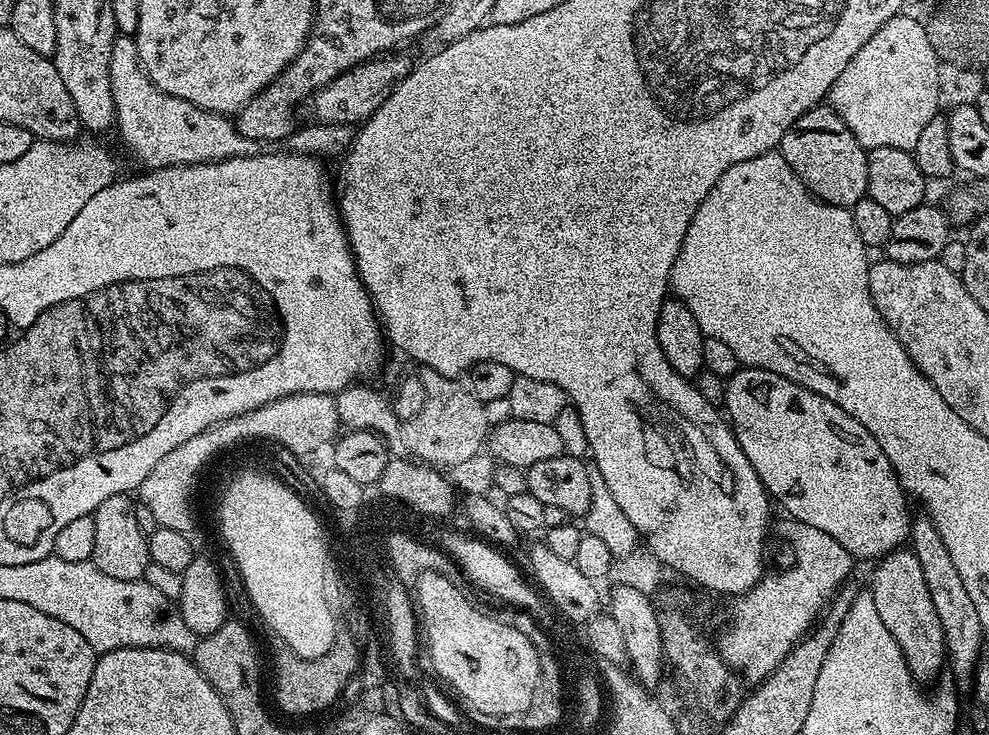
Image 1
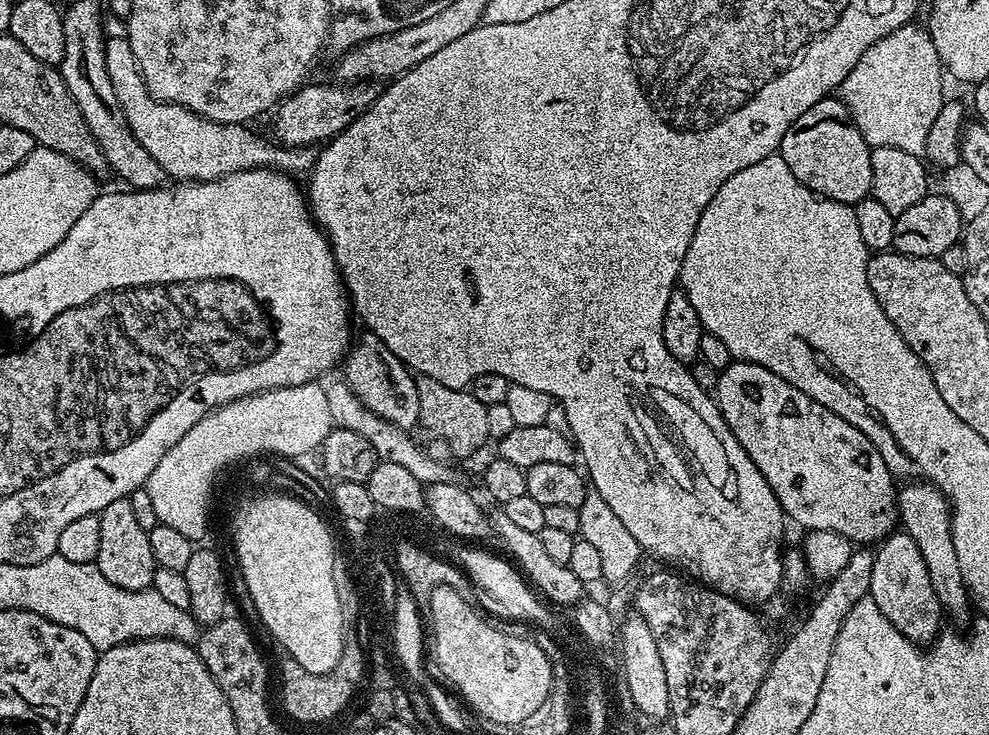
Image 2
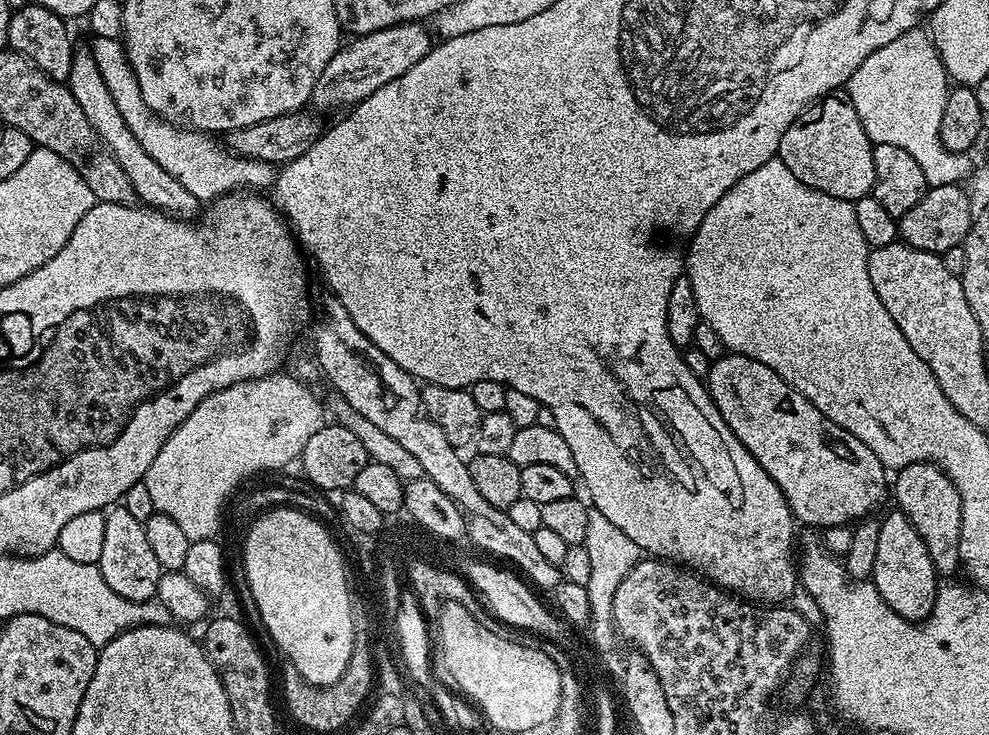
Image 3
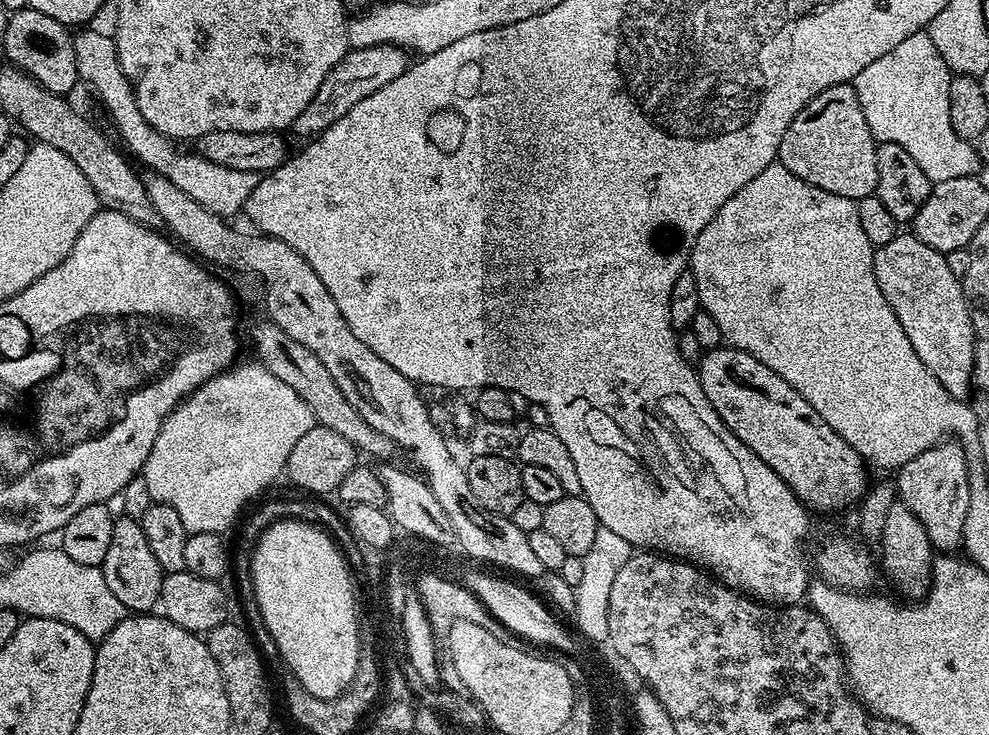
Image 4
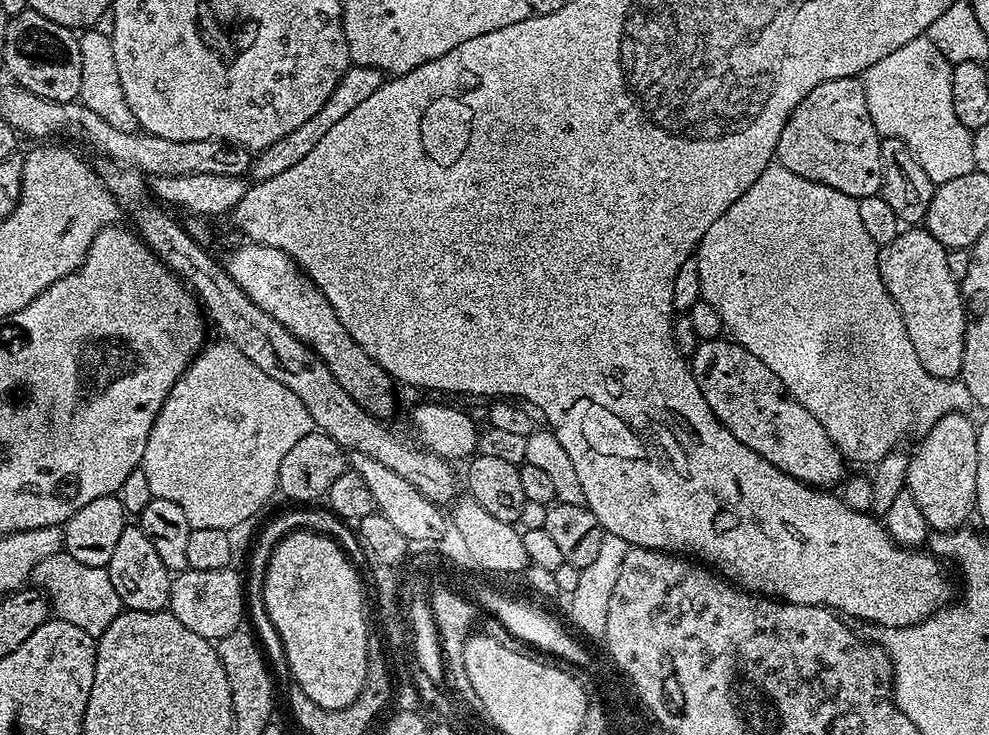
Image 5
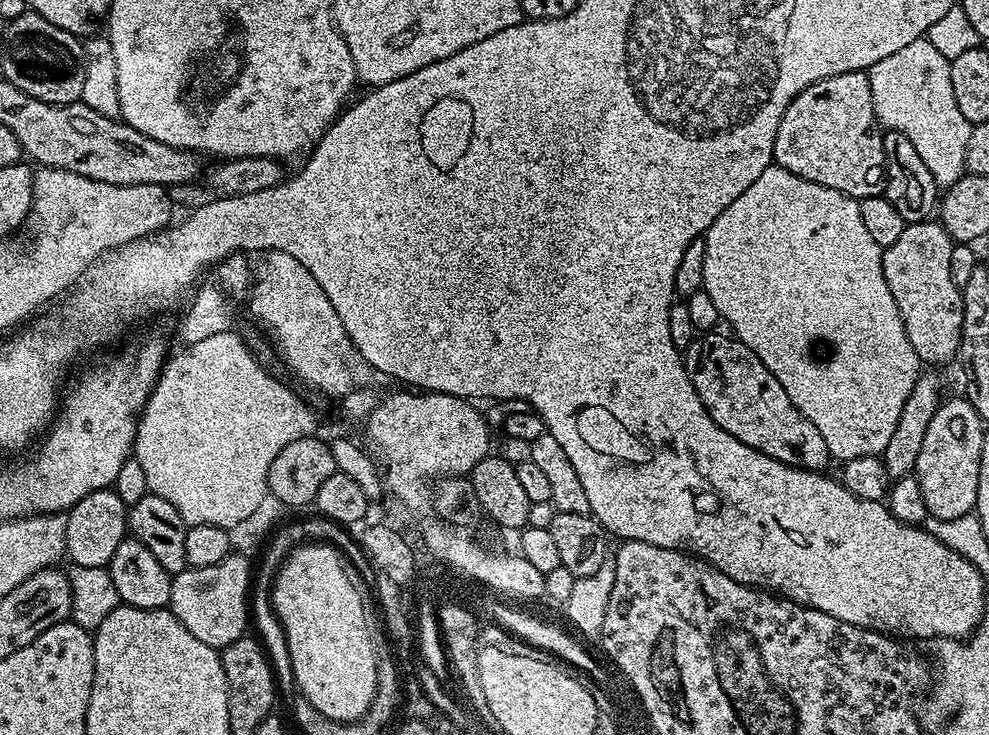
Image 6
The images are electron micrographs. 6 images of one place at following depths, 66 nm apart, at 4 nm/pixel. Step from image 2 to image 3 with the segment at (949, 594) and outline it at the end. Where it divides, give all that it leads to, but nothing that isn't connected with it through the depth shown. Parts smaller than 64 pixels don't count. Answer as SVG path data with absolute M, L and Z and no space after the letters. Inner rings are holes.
M911 464L895 473L890 492L894 500L896 496L895 507L910 518L910 526L914 526L922 542L926 542L926 551L937 573L944 578L951 577L955 573L952 571L961 567L962 538L962 498L954 482L937 464Z

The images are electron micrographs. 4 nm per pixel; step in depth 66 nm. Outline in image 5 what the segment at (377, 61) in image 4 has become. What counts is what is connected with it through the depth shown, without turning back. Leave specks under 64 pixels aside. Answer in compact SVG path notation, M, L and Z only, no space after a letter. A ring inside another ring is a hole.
M362 64L349 66L342 74L338 84L334 86L334 92L330 94L330 98L326 98L322 110L318 110L318 114L314 114L314 118L310 118L310 122L302 122L302 126L298 126L298 130L290 130L290 134L286 134L286 138L278 138L278 142L259 149L259 152L253 155L250 169L251 179L258 181L274 178L274 174L282 174L282 170L290 170L290 166L295 166L301 158L306 158L306 154L310 154L310 149L322 139L322 134L326 134L326 130L330 130L330 126L334 126L334 122L346 118L346 114L350 114L350 110L354 110L354 106L358 106L364 99L370 98L370 94L374 94L374 90L378 90L384 85L385 79L385 73L379 72L377 68Z

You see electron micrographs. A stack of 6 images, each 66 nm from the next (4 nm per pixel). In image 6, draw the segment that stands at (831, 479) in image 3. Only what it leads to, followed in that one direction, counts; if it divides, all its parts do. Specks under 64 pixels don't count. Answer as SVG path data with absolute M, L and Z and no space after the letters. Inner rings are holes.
M720 330L705 332L697 335L682 355L686 374L690 382L694 382L694 390L702 406L706 406L710 418L714 418L714 422L722 430L726 430L726 434L738 438L738 442L783 464L805 468L811 472L827 469L830 457L826 450L826 441L822 439L822 434L818 434L814 422L810 422L810 418L803 416L794 406L794 402L786 398L786 390L782 390L782 382L778 382L778 378L774 378L774 374L770 374L770 370L762 366L760 359L741 340L737 340L731 334L723 336Z

